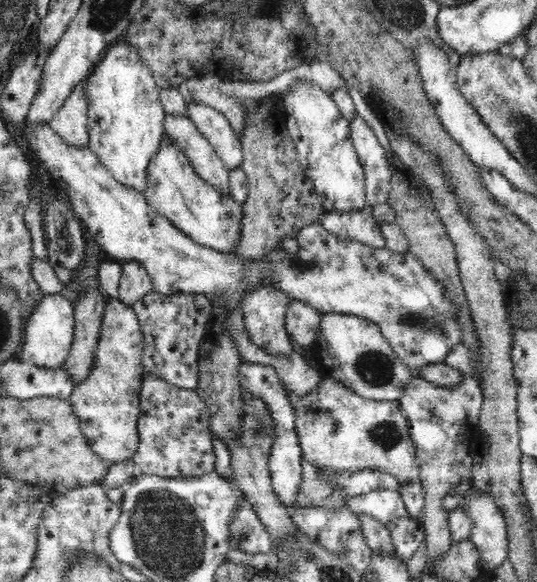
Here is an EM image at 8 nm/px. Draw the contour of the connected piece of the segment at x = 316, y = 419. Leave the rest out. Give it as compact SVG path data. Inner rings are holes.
M324 376L320 385L304 397L294 398L295 428L303 459L326 476L354 474L372 469L399 479L400 494L410 518L423 520L425 494L419 463L410 437L410 426L399 400L374 401L360 397L333 377Z

